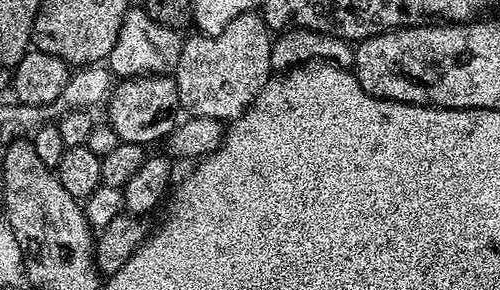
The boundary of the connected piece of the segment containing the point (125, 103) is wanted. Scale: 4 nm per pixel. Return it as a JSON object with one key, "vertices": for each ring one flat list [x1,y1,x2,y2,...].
{"vertices":[[170,74,132,76,113,85,110,99,108,101,108,109,109,108,110,116,108,116,108,122,116,130,119,141,128,144,150,146,150,143,152,143,153,140,158,140,158,142,165,141,166,137,169,136,176,127,176,119,174,120,174,115,179,115,180,112,178,87,176,86,173,75]]}

